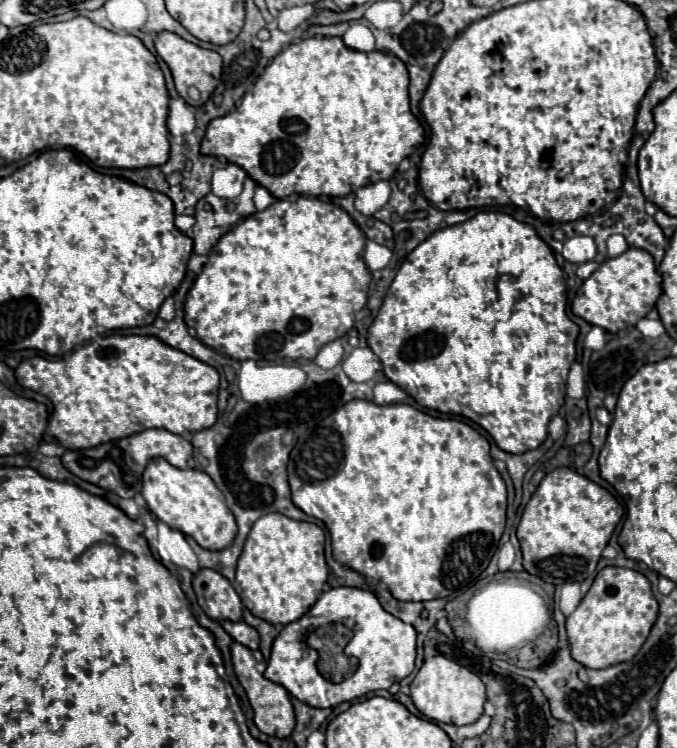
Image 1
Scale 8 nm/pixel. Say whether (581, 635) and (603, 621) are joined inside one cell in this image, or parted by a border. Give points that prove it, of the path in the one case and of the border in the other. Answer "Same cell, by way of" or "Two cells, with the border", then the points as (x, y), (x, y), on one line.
Same cell, by way of (587, 635)

